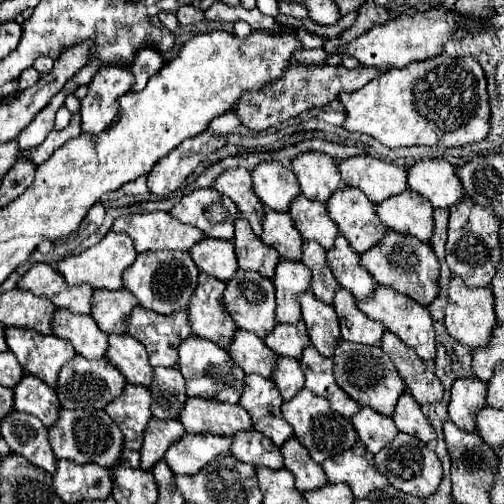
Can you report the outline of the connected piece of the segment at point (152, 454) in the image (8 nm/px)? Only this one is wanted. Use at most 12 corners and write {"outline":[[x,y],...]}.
{"outline":[[151,419],[141,469],[151,471],[185,433],[177,419]]}

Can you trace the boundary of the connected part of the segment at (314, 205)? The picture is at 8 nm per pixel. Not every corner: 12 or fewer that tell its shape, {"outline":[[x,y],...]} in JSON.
{"outline":[[293,199],[289,215],[303,239],[333,247],[339,231],[323,203]]}

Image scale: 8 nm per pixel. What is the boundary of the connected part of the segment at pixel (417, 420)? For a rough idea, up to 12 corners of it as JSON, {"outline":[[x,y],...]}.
{"outline":[[409,393],[399,397],[399,431],[429,443],[437,437],[421,405]]}

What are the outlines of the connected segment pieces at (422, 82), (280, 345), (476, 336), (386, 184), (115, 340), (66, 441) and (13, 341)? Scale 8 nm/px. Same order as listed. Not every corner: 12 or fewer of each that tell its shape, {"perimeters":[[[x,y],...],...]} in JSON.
{"perimeters":[[[473,57],[425,59],[341,93],[345,129],[385,147],[487,137]],[[305,321],[279,323],[265,337],[277,355],[301,359],[311,345]],[[449,283],[445,327],[465,347],[483,347],[497,327],[487,287]],[[369,155],[339,173],[375,205],[407,189],[403,167]],[[109,335],[105,357],[127,383],[149,387],[147,349],[131,335]],[[61,409],[57,459],[115,467],[123,433],[105,411]],[[5,329],[23,369],[57,385],[59,369],[75,357],[53,333]]]}

